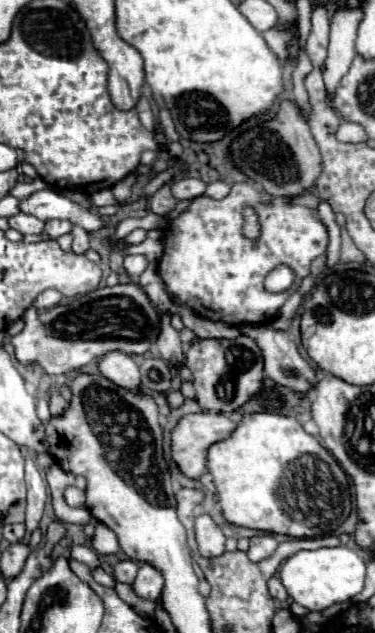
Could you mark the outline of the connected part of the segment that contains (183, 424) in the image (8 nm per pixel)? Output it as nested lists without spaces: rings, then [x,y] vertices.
[[[198,412],[184,416],[172,432],[172,458],[190,478],[200,478],[206,472],[206,452],[214,442],[228,438],[236,424],[214,412]]]

